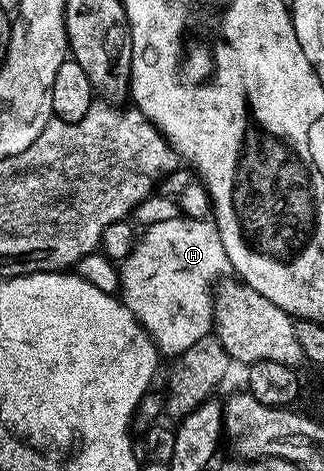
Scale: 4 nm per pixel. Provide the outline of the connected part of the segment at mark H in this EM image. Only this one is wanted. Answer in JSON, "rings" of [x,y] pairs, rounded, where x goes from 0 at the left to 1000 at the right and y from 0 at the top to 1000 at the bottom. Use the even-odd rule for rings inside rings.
{"rings":[[[559,461],[500,469],[448,484],[444,501],[417,514],[414,527],[370,558],[364,607],[370,633],[389,654],[426,677],[441,699],[488,735],[503,756],[552,758],[633,711],[651,709],[660,690],[660,622],[667,603],[713,582],[704,537],[691,537],[685,497],[645,463]]]}

